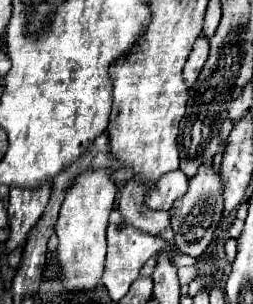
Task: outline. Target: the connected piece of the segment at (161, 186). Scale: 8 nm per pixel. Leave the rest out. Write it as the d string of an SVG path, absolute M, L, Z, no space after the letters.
M173 171L157 179L157 183L145 195L145 205L153 211L169 211L175 199L183 197L187 191L187 177L183 171Z

